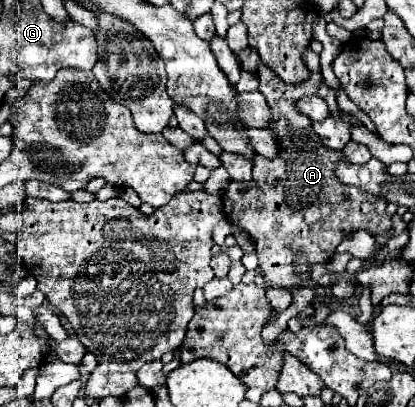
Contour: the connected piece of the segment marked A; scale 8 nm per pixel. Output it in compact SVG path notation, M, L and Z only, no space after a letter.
M259 61L257 69L259 93L265 95L271 107L271 129L279 135L279 159L267 159L257 155L253 161L251 181L231 181L223 191L223 211L235 227L249 233L259 257L259 271L269 287L293 289L301 285L293 265L293 251L305 251L311 265L327 261L337 245L355 231L367 231L369 235L385 235L393 231L391 217L385 207L387 201L375 195L367 195L357 187L347 187L335 179L335 163L347 159L341 151L331 151L319 143L313 133L311 119L301 111L295 111L295 103L305 95L317 95L323 75L311 73L307 83L287 85L267 63Z

